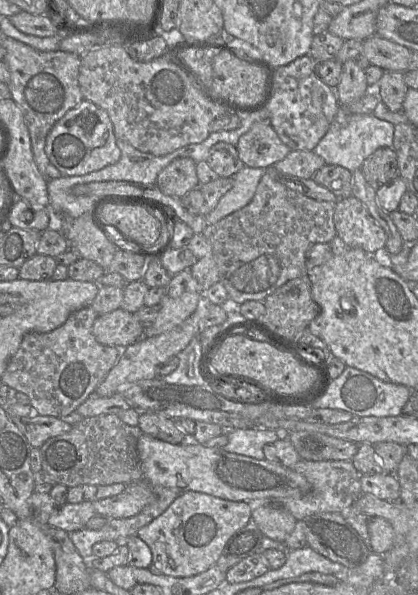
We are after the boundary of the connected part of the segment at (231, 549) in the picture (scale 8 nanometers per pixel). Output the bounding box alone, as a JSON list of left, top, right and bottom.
[216,520,264,572]

